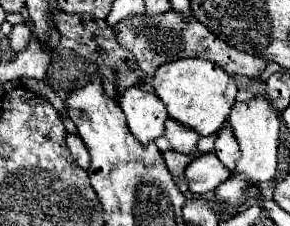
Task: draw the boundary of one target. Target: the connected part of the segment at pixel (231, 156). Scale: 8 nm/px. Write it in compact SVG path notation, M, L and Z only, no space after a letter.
M225 123L225 125L221 127L221 131L217 133L215 153L217 153L217 157L221 159L221 163L223 163L229 171L235 169L235 163L237 163L237 159L241 157L241 151L239 151L235 133L231 131L231 125L229 125L229 123Z

